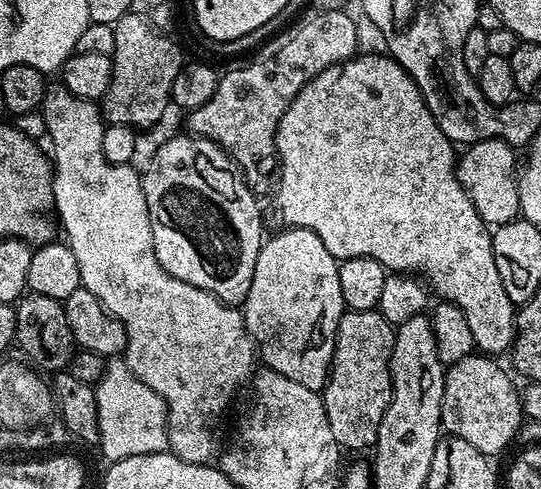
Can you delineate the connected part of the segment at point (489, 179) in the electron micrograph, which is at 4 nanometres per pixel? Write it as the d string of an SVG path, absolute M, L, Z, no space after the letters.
M498 137L488 141L479 141L468 145L458 154L456 173L465 195L473 203L477 215L489 227L504 225L510 221L520 220L519 179L517 165L515 169L516 150Z

